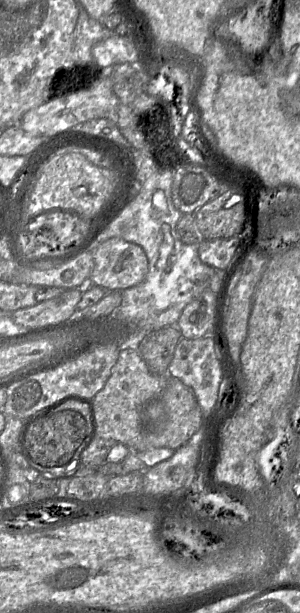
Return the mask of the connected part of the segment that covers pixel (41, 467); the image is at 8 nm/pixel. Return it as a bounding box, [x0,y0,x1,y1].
[23,400,93,478]

